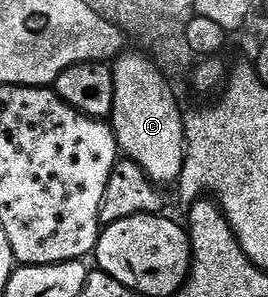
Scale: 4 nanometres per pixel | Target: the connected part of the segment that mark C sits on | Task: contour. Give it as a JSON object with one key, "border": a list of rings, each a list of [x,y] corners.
{"border":[[[123,53],[113,63],[114,71],[114,110],[109,123],[114,128],[119,151],[129,161],[135,162],[152,181],[159,184],[177,183],[182,175],[182,165],[186,159],[186,123],[184,110],[178,107],[178,98],[170,91],[166,78],[142,54]]]}

